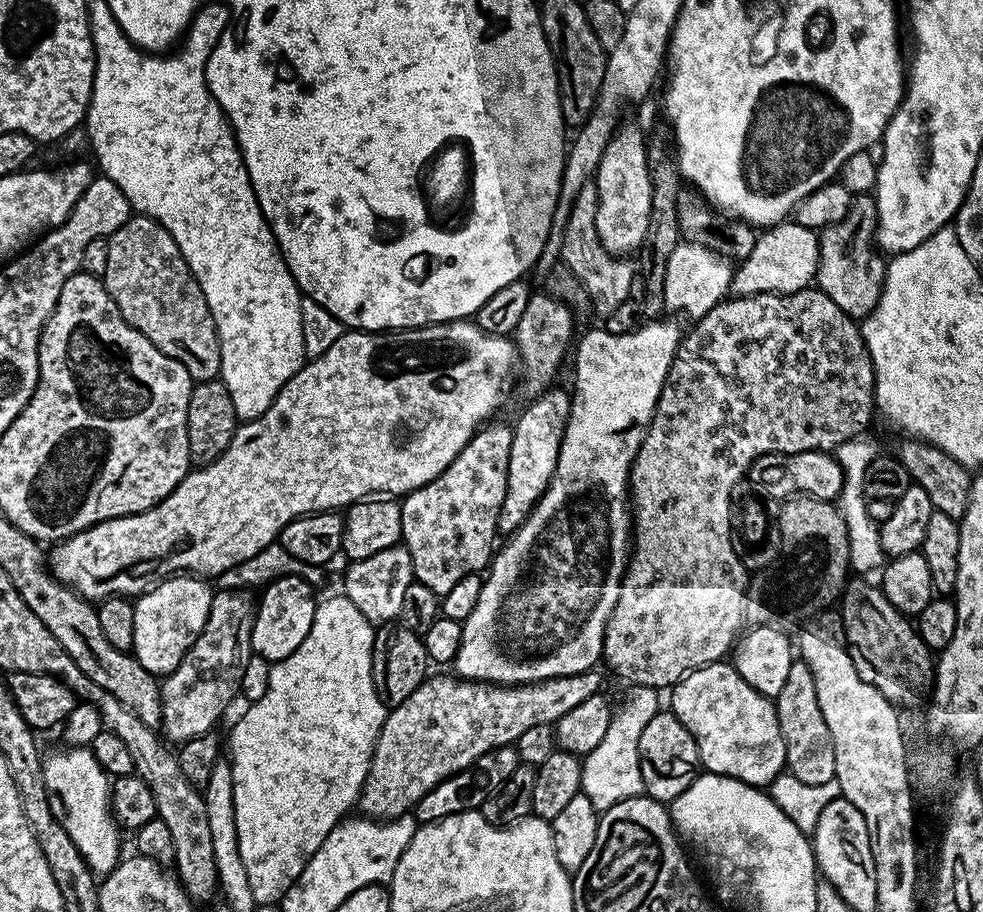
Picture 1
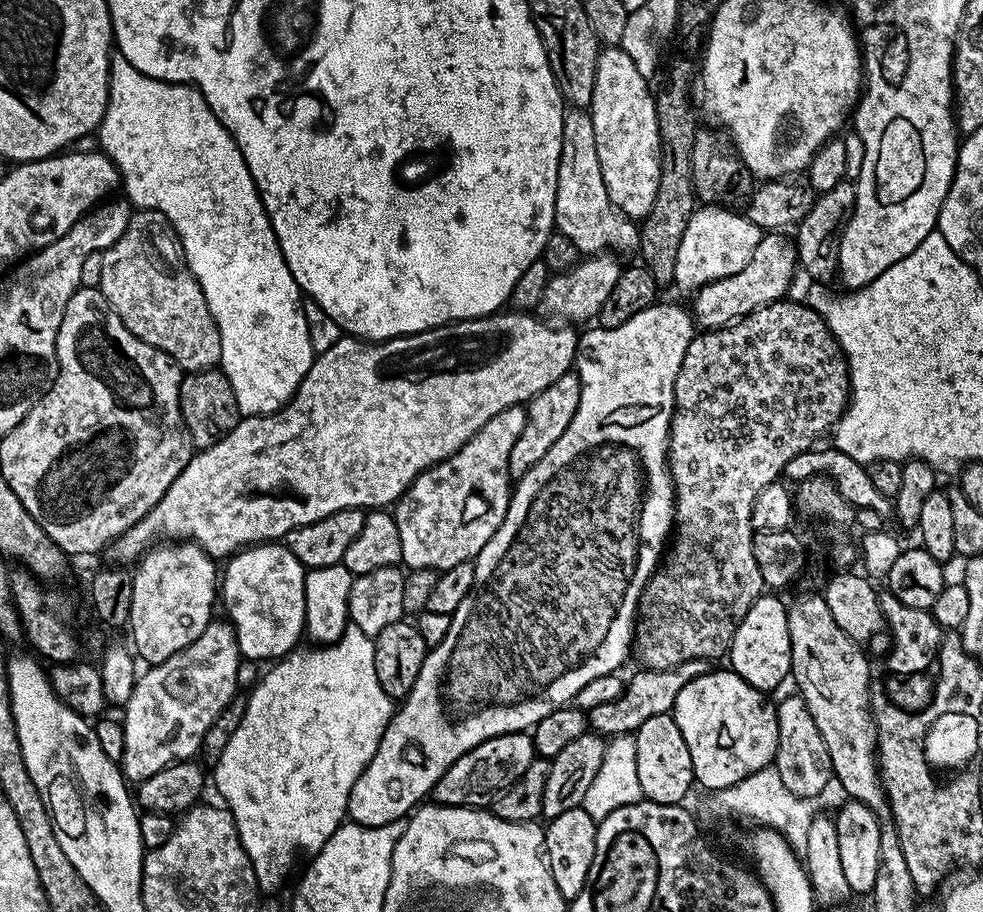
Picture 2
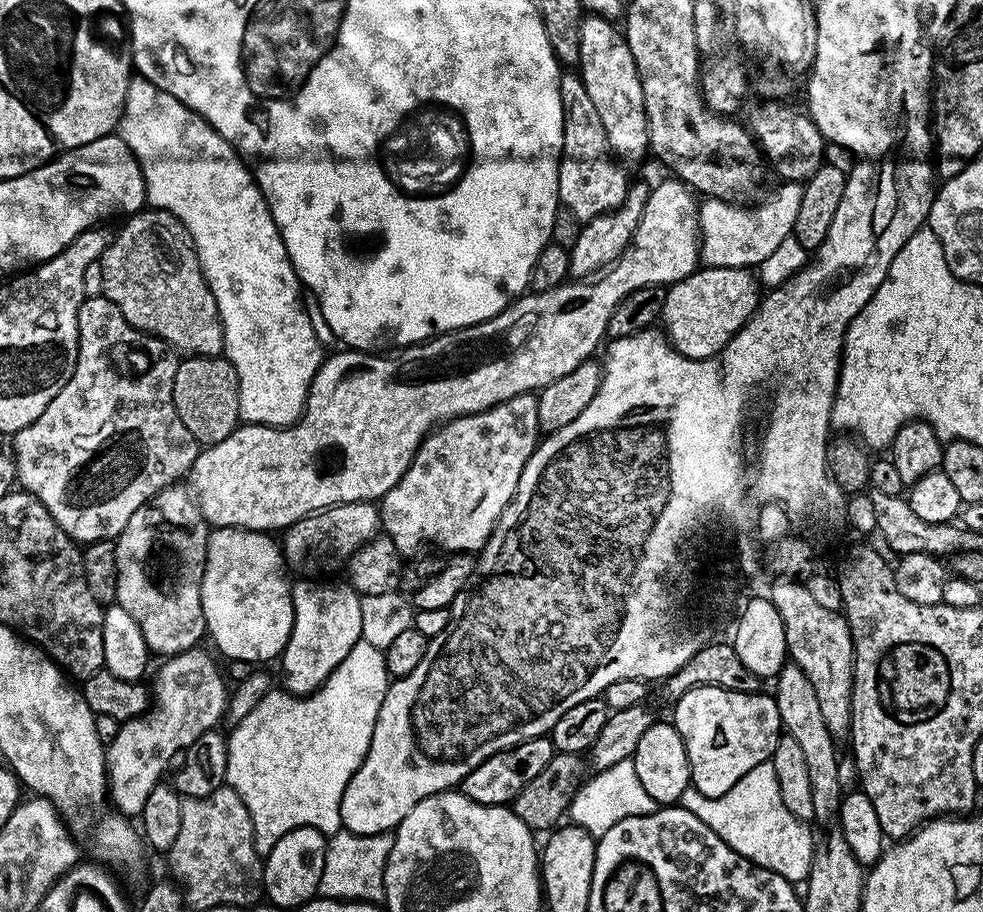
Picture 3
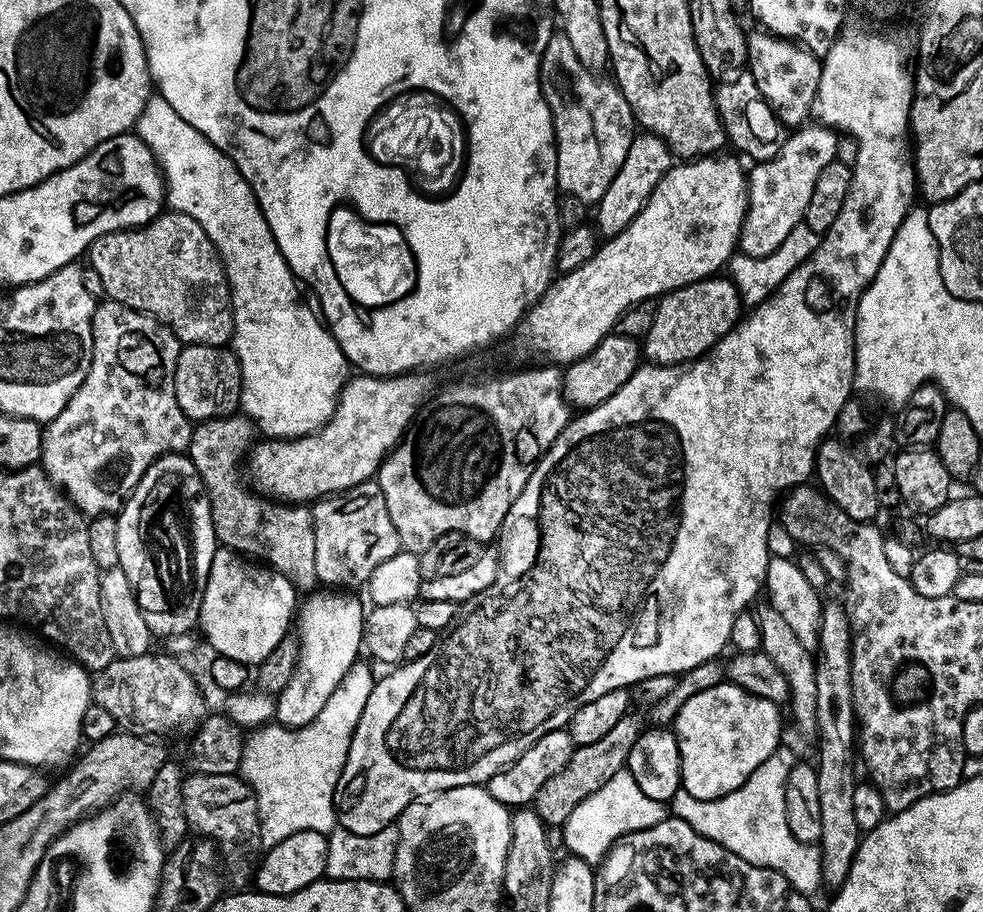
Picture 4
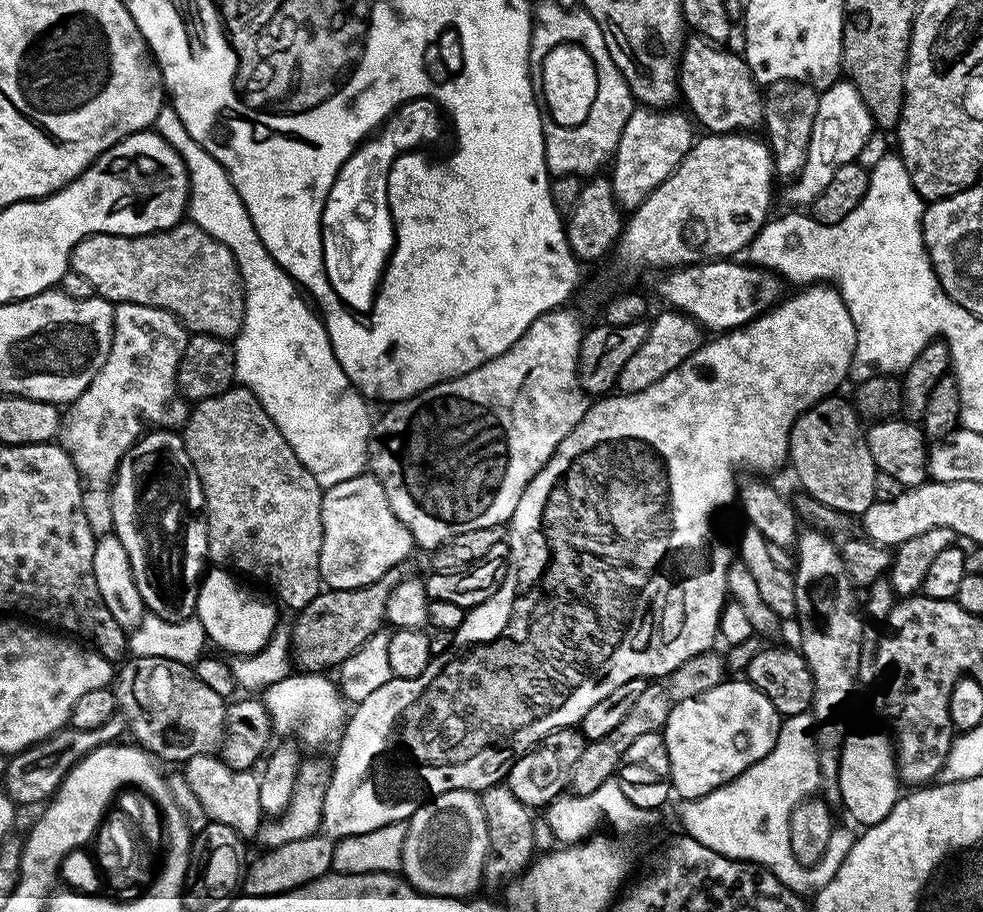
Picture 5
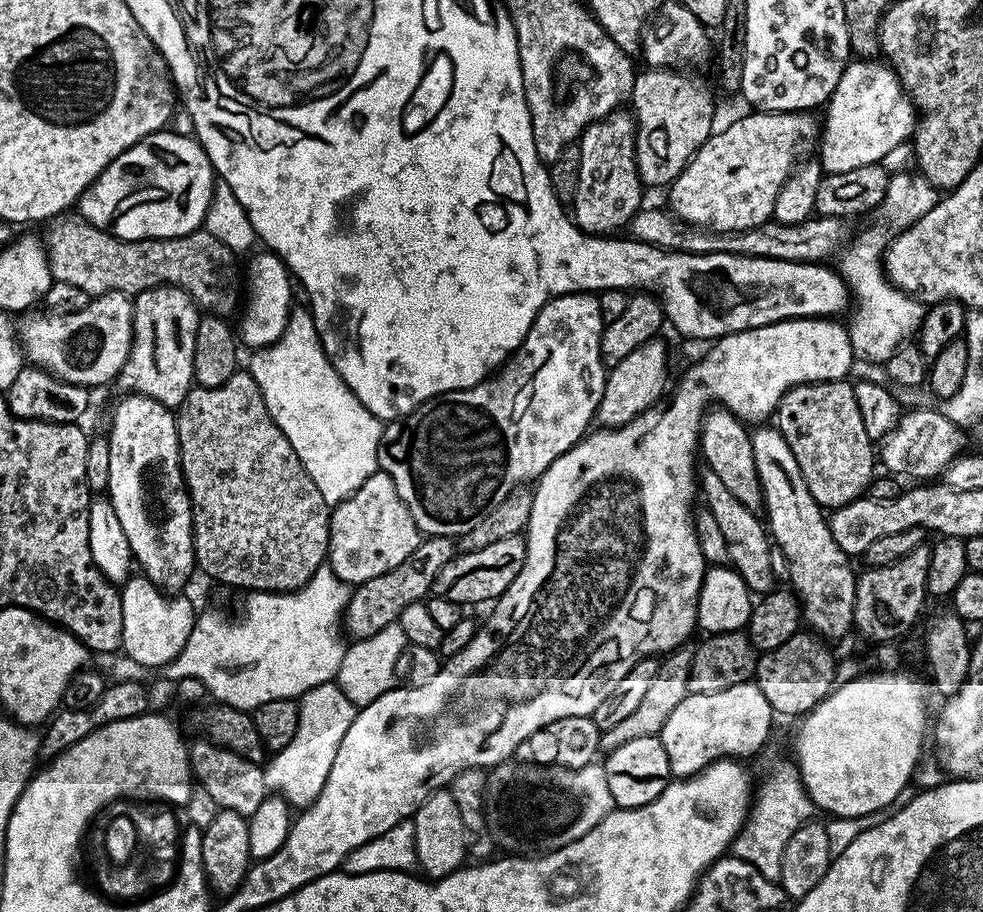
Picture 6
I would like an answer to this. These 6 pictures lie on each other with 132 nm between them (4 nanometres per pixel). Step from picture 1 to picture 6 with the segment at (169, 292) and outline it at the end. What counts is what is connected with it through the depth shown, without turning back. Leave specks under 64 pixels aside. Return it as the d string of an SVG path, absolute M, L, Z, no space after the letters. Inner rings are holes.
M83 218L75 219L53 223L46 235L53 280L78 286L78 290L86 290L89 298L107 292L135 294L171 284L190 294L197 308L205 313L228 318L237 311L242 300L242 272L236 269L238 256L218 242L214 234L197 230L169 240L123 240Z

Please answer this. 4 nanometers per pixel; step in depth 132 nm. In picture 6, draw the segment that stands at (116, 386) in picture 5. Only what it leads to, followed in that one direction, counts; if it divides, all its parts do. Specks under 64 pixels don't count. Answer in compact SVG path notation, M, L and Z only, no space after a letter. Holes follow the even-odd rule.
M171 284L135 293L132 305L132 349L118 377L118 384L125 388L123 391L137 396L149 396L171 410L179 409L194 386L194 342L201 315L201 309L197 308L190 294Z

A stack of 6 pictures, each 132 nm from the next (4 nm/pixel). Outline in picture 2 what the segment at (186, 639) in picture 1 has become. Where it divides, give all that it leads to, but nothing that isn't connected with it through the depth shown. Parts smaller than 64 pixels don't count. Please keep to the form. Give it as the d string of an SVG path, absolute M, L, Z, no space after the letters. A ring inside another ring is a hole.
M164 542L159 546L153 547L140 557L132 572L132 581L134 582L134 599L130 601L130 618L128 619L127 631L132 631L131 647L134 649L135 655L141 661L145 660L145 665L161 664L166 662L166 658L174 658L174 654L178 654L178 650L186 650L186 646L190 646L190 642L194 642L194 638L198 638L198 634L202 634L202 630L206 630L206 626L214 618L212 607L218 604L218 564L213 557L208 556L194 542Z

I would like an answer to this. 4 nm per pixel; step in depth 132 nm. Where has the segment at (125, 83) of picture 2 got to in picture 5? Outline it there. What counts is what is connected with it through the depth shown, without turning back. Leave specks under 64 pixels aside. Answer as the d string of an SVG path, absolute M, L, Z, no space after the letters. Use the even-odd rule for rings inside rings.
M165 106L160 109L154 130L184 160L190 189L187 215L191 223L202 226L202 230L206 230L210 238L218 238L218 242L222 242L226 250L234 254L234 262L240 271L240 283L244 285L244 321L239 334L234 338L237 381L249 388L258 402L262 402L266 414L274 418L278 430L282 430L286 442L290 442L302 466L306 466L306 470L314 474L321 489L338 486L338 482L346 482L361 475L370 460L374 419L372 420L372 412L368 409L369 401L364 393L356 389L350 378L346 378L346 370L342 370L338 358L334 358L323 319L302 295L301 289L287 270L270 255L266 246L262 246L262 238L258 238L258 230L254 230L254 222L242 198L238 198L238 190L234 190L228 172L215 158L206 154L206 150L202 150L202 146L198 146L194 138L190 138L186 126L182 126L182 118L178 118L173 108Z

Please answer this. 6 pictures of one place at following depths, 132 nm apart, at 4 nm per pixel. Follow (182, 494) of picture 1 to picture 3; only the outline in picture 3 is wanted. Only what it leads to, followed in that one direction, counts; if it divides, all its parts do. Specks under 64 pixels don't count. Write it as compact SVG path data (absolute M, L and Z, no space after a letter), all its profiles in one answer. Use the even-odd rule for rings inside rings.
M667 179L662 181L657 188L653 187L649 191L644 213L638 222L638 230L634 230L634 238L628 243L626 250L619 256L616 263L611 265L603 274L597 275L587 282L565 282L559 284L554 290L529 291L513 300L508 307L503 308L494 318L490 318L486 322L478 322L474 326L466 326L453 332L443 332L441 336L434 336L431 340L424 341L423 344L413 344L407 348L401 348L395 354L339 350L340 352L334 353L333 356L331 354L325 355L323 362L320 363L319 370L314 374L314 382L308 388L304 412L295 424L289 424L286 428L271 428L265 424L241 423L230 434L230 438L222 438L222 442L207 445L197 454L190 473L190 481L192 480L190 488L196 500L199 501L200 510L209 525L212 528L249 528L255 532L276 534L289 528L292 524L297 524L302 518L311 516L313 512L323 512L325 508L333 508L339 504L353 504L359 500L379 502L400 481L402 474L406 474L406 470L412 464L414 454L420 449L420 443L437 426L453 420L456 416L465 416L492 408L495 404L506 402L510 398L520 396L523 392L539 393L541 388L544 388L550 382L554 382L554 378L562 378L562 374L570 374L570 370L574 370L574 366L578 366L582 361L589 359L595 353L592 351L596 347L598 347L597 349L601 347L608 331L610 314L614 314L614 306L618 306L618 302L623 296L634 294L634 290L642 290L655 284L661 286L677 284L679 280L686 278L691 272L695 272L701 263L697 197L683 180Z

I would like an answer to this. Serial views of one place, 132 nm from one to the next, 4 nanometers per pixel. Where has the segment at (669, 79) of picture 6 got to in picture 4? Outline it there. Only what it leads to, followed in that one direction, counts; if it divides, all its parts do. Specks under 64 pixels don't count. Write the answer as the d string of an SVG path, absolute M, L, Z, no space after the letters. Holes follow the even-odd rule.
M637 134L632 138L630 150L626 150L626 162L614 174L614 182L606 186L606 194L594 206L594 228L601 237L611 238L619 234L644 209L644 204L650 194L658 186L660 179L673 167L674 157L672 151L662 138L651 134Z

